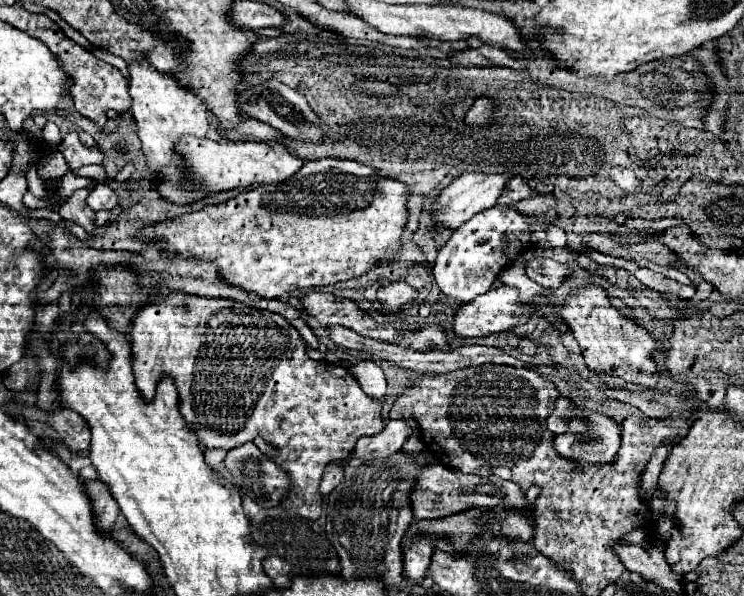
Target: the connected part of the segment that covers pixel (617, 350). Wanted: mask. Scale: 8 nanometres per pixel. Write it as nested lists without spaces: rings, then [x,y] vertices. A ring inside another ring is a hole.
[[[599,285],[579,287],[573,291],[573,295],[565,299],[567,305],[561,307],[561,317],[577,339],[587,367],[595,373],[621,377],[623,381],[641,385],[643,389],[655,389],[659,381],[659,371],[653,361],[655,341],[647,335],[643,327],[635,325],[633,319],[621,315],[615,307],[603,305],[603,293],[605,291]]]

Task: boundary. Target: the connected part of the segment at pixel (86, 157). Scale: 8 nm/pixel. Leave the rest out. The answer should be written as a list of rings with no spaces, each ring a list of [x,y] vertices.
[[[71,131],[63,137],[59,151],[63,153],[69,169],[79,169],[83,165],[101,165],[101,161],[103,161],[103,151],[99,147],[93,147],[93,149],[83,147],[75,131]]]

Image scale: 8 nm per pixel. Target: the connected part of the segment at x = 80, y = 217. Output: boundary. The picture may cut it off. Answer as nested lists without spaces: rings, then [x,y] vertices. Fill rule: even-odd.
[[[81,189],[77,193],[71,195],[69,201],[65,201],[61,207],[59,207],[59,215],[61,219],[65,221],[71,221],[71,223],[77,223],[81,225],[85,231],[93,231],[95,225],[93,225],[93,217],[95,217],[95,211],[91,211],[85,203],[85,197],[91,189]]]

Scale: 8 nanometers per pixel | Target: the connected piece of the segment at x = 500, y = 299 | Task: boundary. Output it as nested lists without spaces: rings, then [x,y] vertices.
[[[503,285],[499,289],[491,289],[485,295],[475,297],[471,303],[459,307],[455,313],[455,319],[453,319],[453,333],[457,337],[487,337],[491,333],[501,333],[501,331],[507,331],[515,325],[527,323],[527,319],[533,313],[535,313],[535,305],[519,303],[517,291],[513,287]]]

